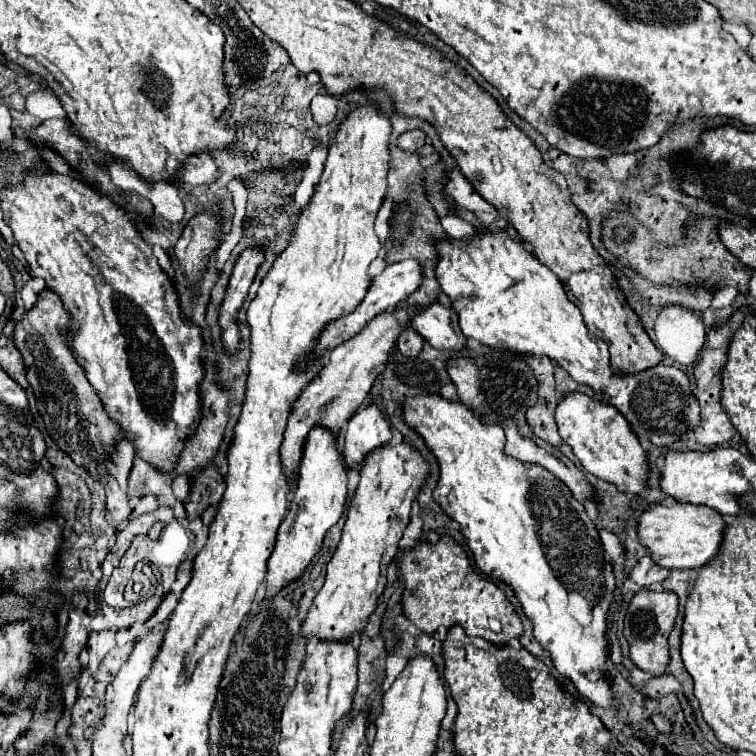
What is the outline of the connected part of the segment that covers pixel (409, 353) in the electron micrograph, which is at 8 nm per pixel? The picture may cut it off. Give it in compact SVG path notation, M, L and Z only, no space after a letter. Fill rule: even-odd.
M408 327L408 329L398 337L398 343L396 343L398 351L400 351L402 355L406 355L406 357L416 357L416 355L422 351L422 345L424 345L422 337L418 337L418 333L414 333L412 327Z

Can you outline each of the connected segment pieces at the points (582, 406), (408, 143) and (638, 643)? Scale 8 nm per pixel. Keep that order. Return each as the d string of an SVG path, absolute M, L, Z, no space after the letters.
M584 393L564 397L556 407L556 423L562 439L572 447L582 467L602 481L616 485L622 493L638 495L648 489L648 457L638 437L630 431L628 421L608 403L592 399Z
M414 129L414 131L406 131L398 137L398 147L404 151L418 151L420 147L424 147L426 143L426 133L422 129Z
M642 589L634 595L624 619L624 637L630 643L630 659L636 663L636 667L656 677L666 673L666 665L670 661L668 635L674 629L676 617L678 617L678 595L674 591Z

